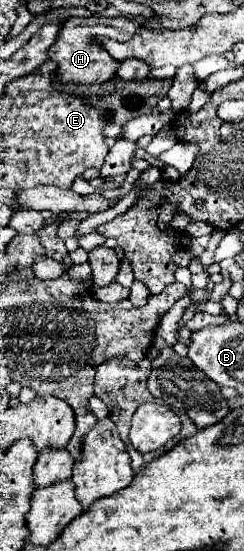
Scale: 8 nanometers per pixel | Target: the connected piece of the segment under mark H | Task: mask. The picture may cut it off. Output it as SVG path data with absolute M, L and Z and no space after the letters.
M90 16L90 18L70 18L66 24L62 24L62 32L58 34L58 40L54 48L50 48L48 56L58 62L58 78L62 84L102 84L114 78L118 70L118 60L114 60L98 42L98 36L106 36L112 40L130 40L140 28L136 20L116 16L116 18L104 18L104 16Z

